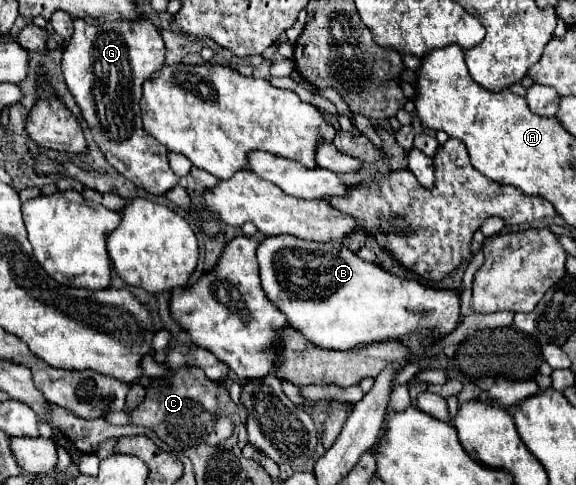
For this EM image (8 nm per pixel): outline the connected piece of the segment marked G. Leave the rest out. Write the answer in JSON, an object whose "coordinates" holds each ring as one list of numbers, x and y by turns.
{"coordinates":[[74,19,74,33,68,39,62,55,62,73,64,81,74,95,88,127,92,129,94,141,104,153,106,161,126,179,130,179,136,187,146,189,148,193,162,195,178,185,178,177,172,173,168,165,168,149,160,145,154,137,144,133,140,119,140,97,142,83,164,65,164,41,160,31,148,21,104,21,104,23,86,23,84,19]]}

